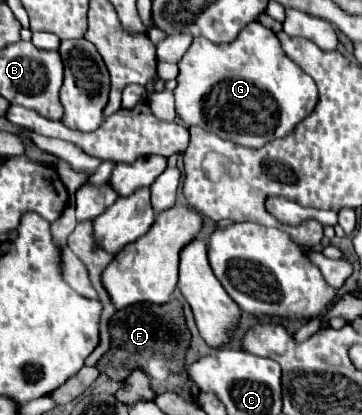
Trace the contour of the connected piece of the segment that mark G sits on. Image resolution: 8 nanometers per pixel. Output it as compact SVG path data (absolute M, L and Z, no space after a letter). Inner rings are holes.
M259 21L249 23L233 43L209 43L205 37L195 37L193 45L187 49L179 61L179 75L175 87L175 107L177 115L187 127L199 125L221 139L229 139L243 147L263 147L269 141L287 137L293 133L299 121L303 121L317 105L315 81L293 63L281 49L277 35L263 27Z

